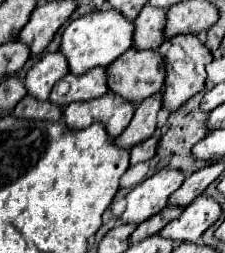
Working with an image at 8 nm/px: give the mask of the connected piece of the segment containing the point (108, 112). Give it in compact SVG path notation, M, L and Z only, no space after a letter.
M105 93L99 99L67 105L63 109L63 119L69 129L87 129L91 123L101 123L107 135L115 139L129 125L133 111L133 103L115 97L113 93Z

